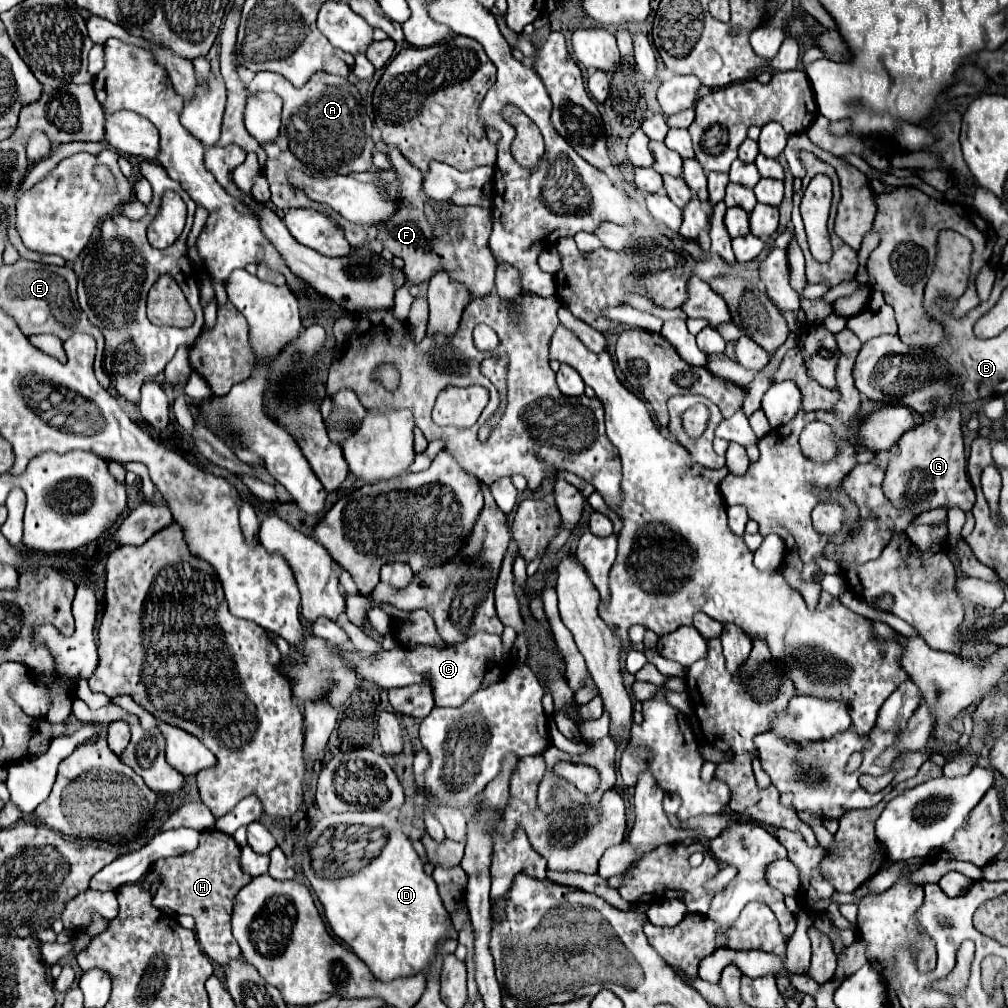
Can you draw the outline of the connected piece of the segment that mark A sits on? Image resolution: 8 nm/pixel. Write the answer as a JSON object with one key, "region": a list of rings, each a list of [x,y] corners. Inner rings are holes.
{"region":[[[261,71],[255,75],[249,87],[273,91],[283,99],[281,131],[277,139],[263,145],[263,151],[267,153],[267,169],[263,169],[263,175],[269,181],[271,201],[275,207],[285,207],[285,211],[293,205],[317,207],[317,203],[291,195],[289,183],[285,179],[289,169],[301,169],[309,175],[333,175],[333,169],[337,175],[367,171],[373,153],[373,141],[369,137],[373,123],[365,123],[359,89],[347,79],[317,71],[303,87],[293,87],[283,75]]]}

